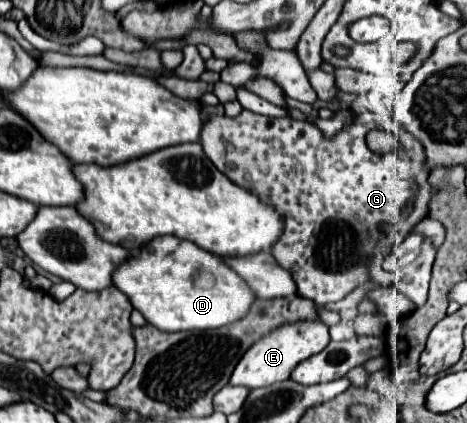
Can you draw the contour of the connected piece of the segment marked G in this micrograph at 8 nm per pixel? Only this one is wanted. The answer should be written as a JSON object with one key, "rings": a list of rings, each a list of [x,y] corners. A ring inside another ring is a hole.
{"rings":[[[244,109],[238,117],[210,115],[202,131],[200,141],[204,153],[216,165],[216,169],[222,171],[236,185],[258,195],[262,203],[276,205],[276,211],[284,221],[284,231],[280,235],[280,241],[276,241],[270,247],[272,257],[292,275],[296,283],[296,293],[306,299],[312,299],[316,305],[336,303],[344,299],[350,291],[354,291],[358,285],[370,279],[366,265],[372,261],[372,255],[380,251],[380,243],[384,235],[380,233],[378,237],[378,233],[374,233],[374,229],[370,231],[370,227],[376,227],[376,231],[394,227],[400,235],[408,235],[404,231],[410,231],[428,213],[428,201],[432,197],[432,187],[426,181],[428,173],[424,171],[424,167],[422,173],[414,171],[402,159],[398,159],[396,153],[370,151],[366,145],[366,135],[370,129],[378,129],[378,127],[380,127],[380,119],[374,117],[372,113],[364,113],[358,115],[350,127],[338,131],[334,139],[324,139],[314,123],[304,123],[284,117],[280,119],[266,117]],[[418,185],[420,191],[416,191],[416,199],[412,201],[412,211],[404,215],[402,209],[410,205],[410,197],[414,193],[412,189]]]}

